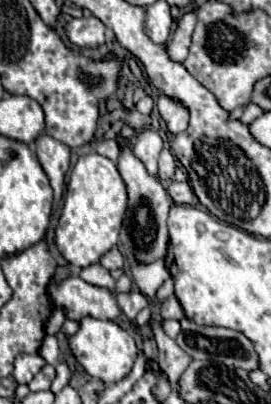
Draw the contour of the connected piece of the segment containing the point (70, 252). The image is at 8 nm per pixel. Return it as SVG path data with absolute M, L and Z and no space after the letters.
M97 153L81 155L69 175L65 205L55 227L55 243L63 259L81 269L99 263L101 257L119 241L119 229L125 217L125 209L127 191L115 163Z

